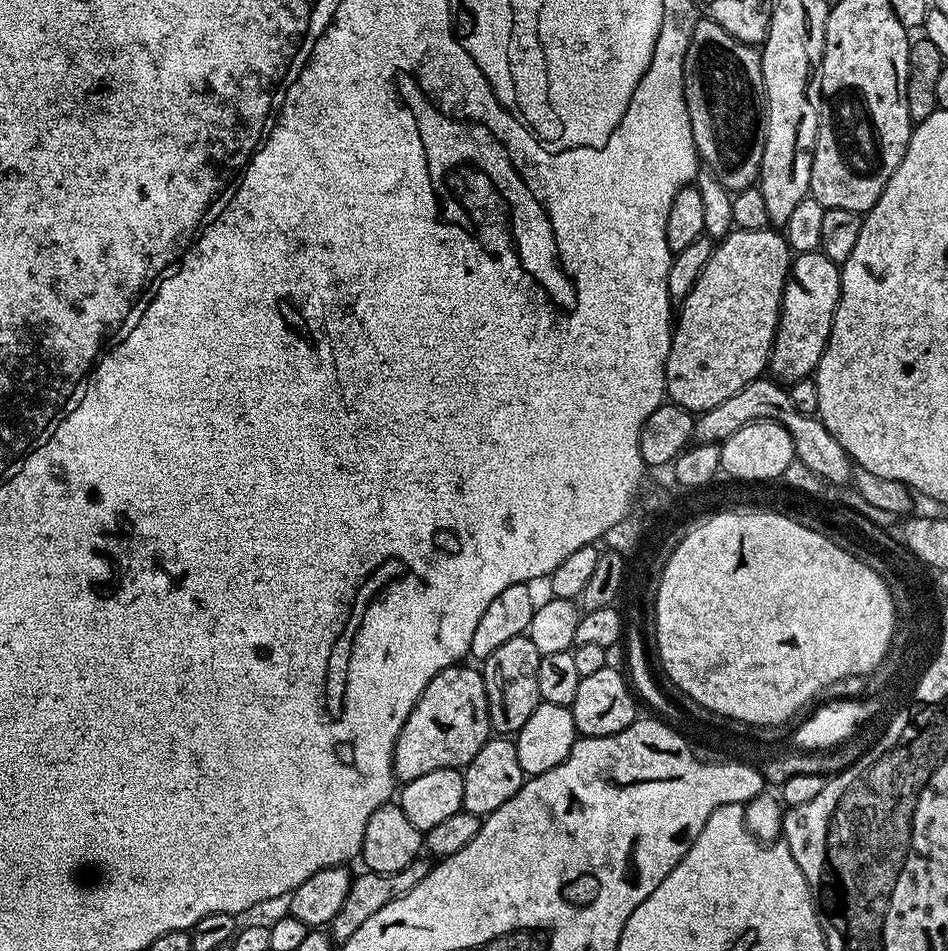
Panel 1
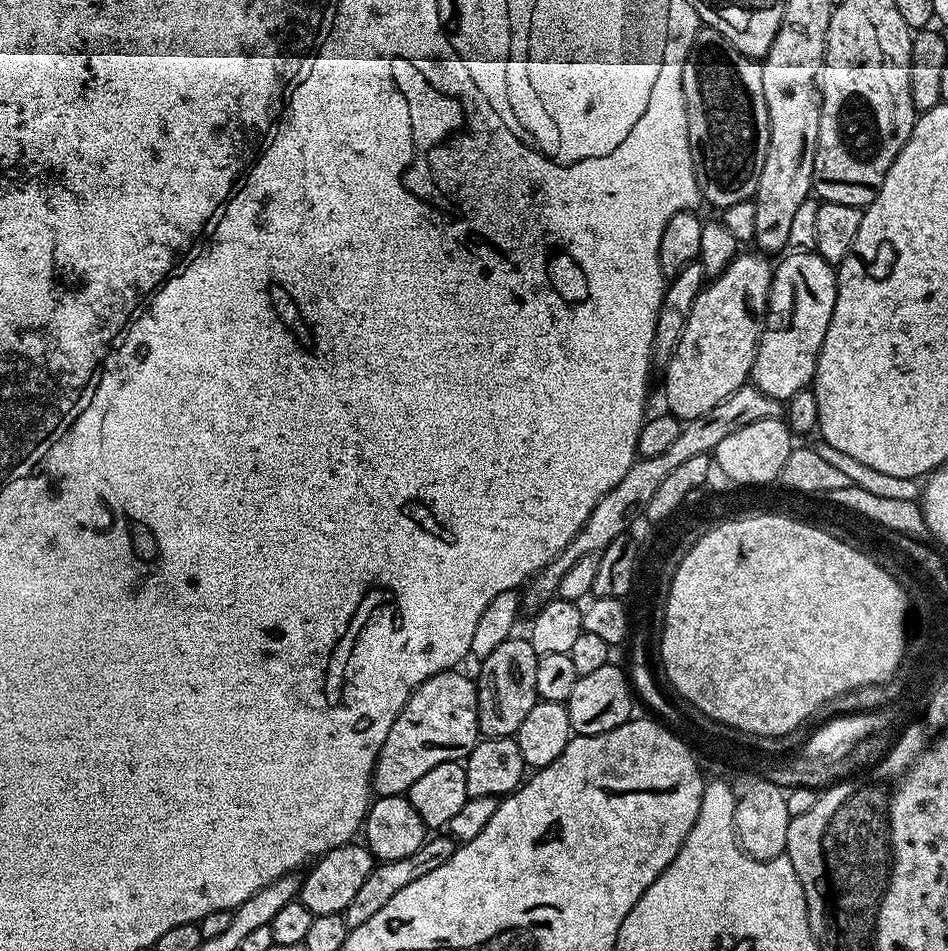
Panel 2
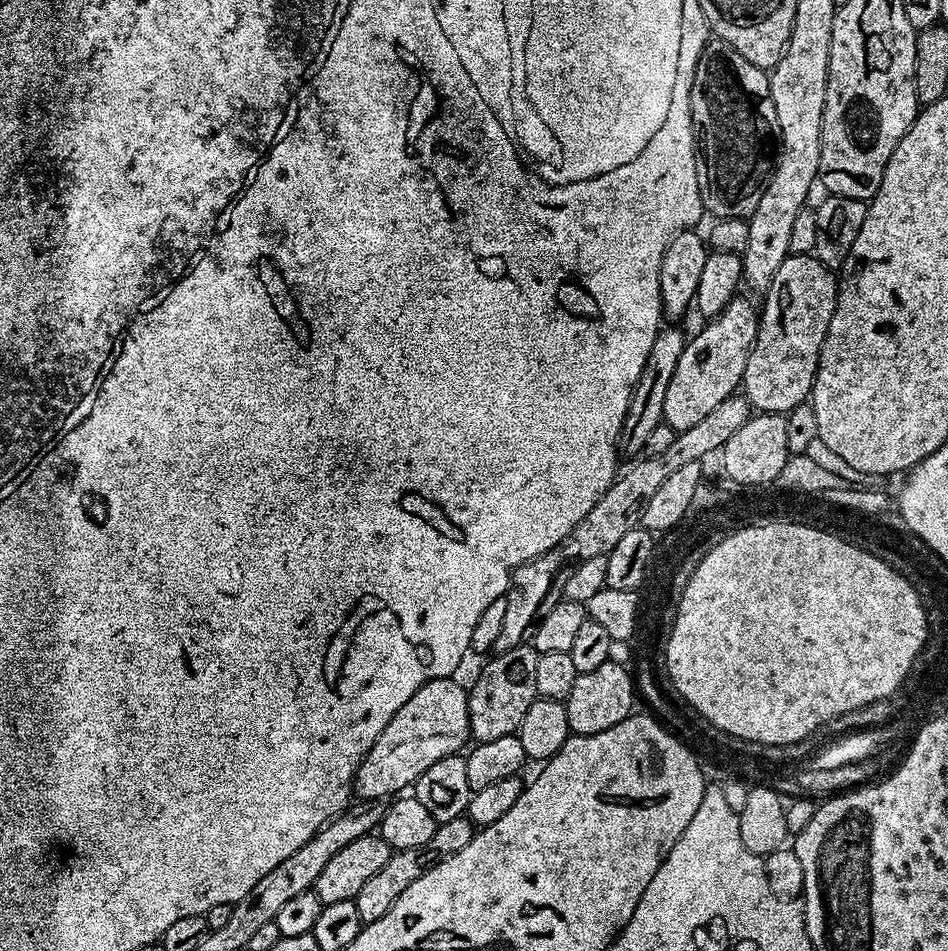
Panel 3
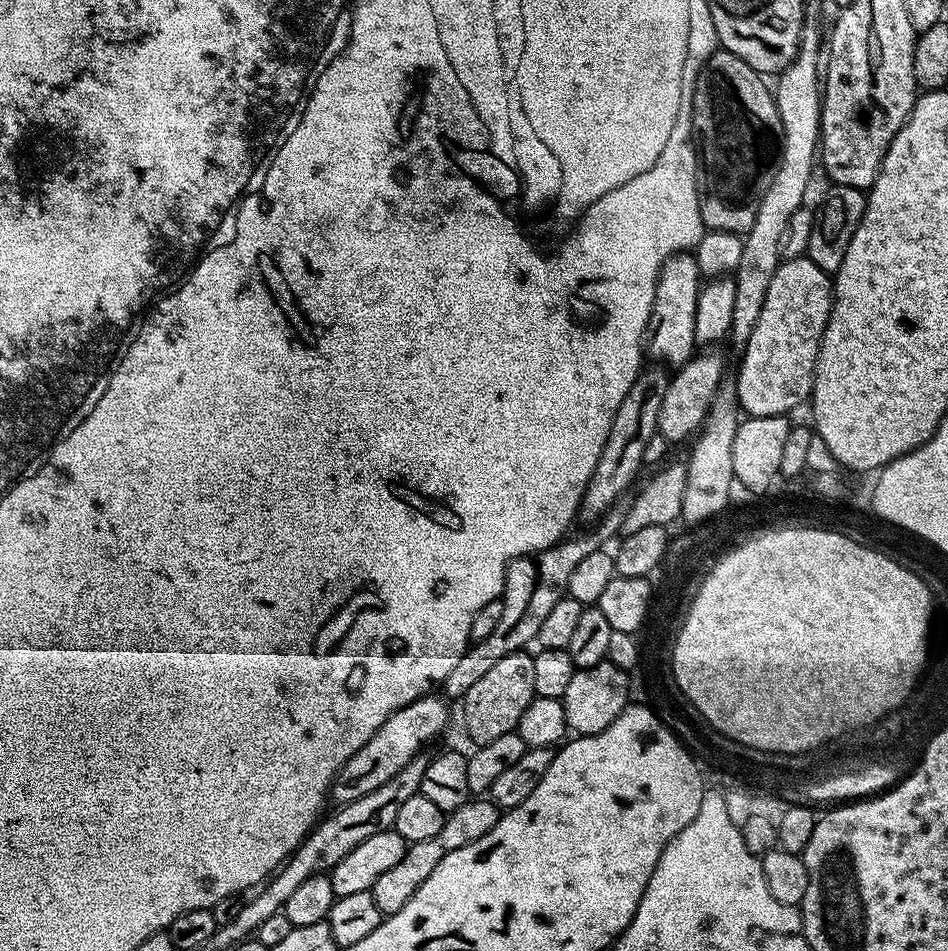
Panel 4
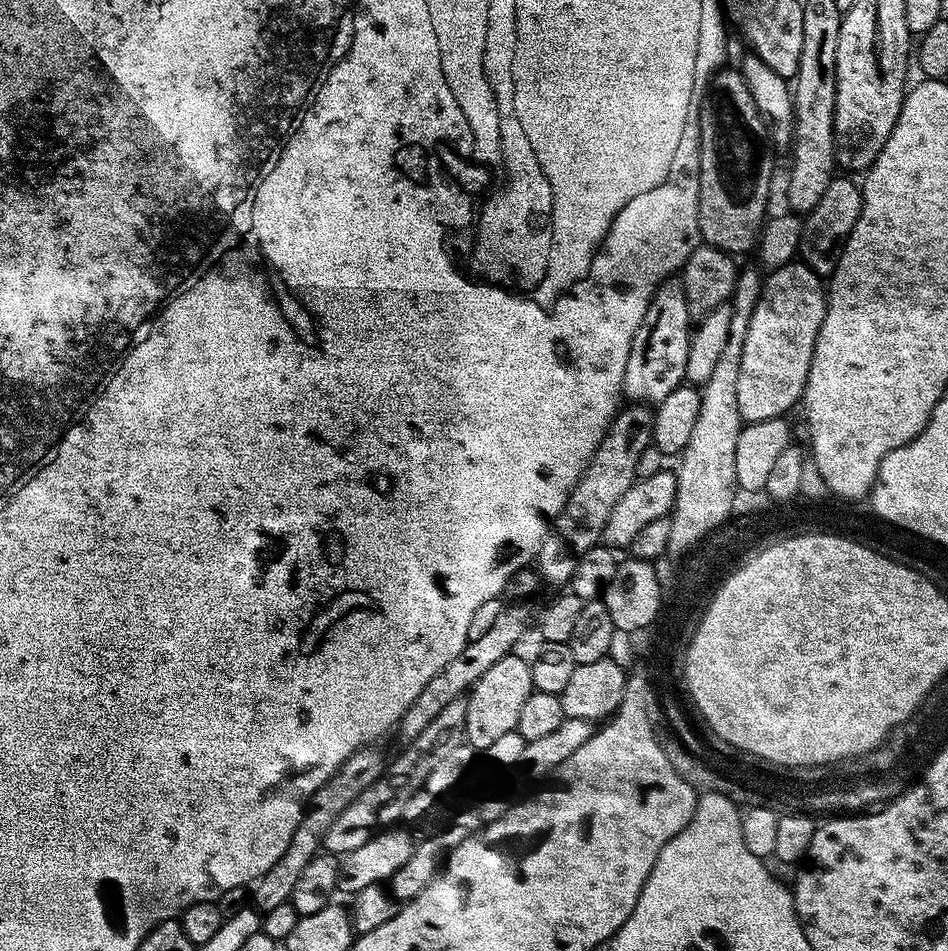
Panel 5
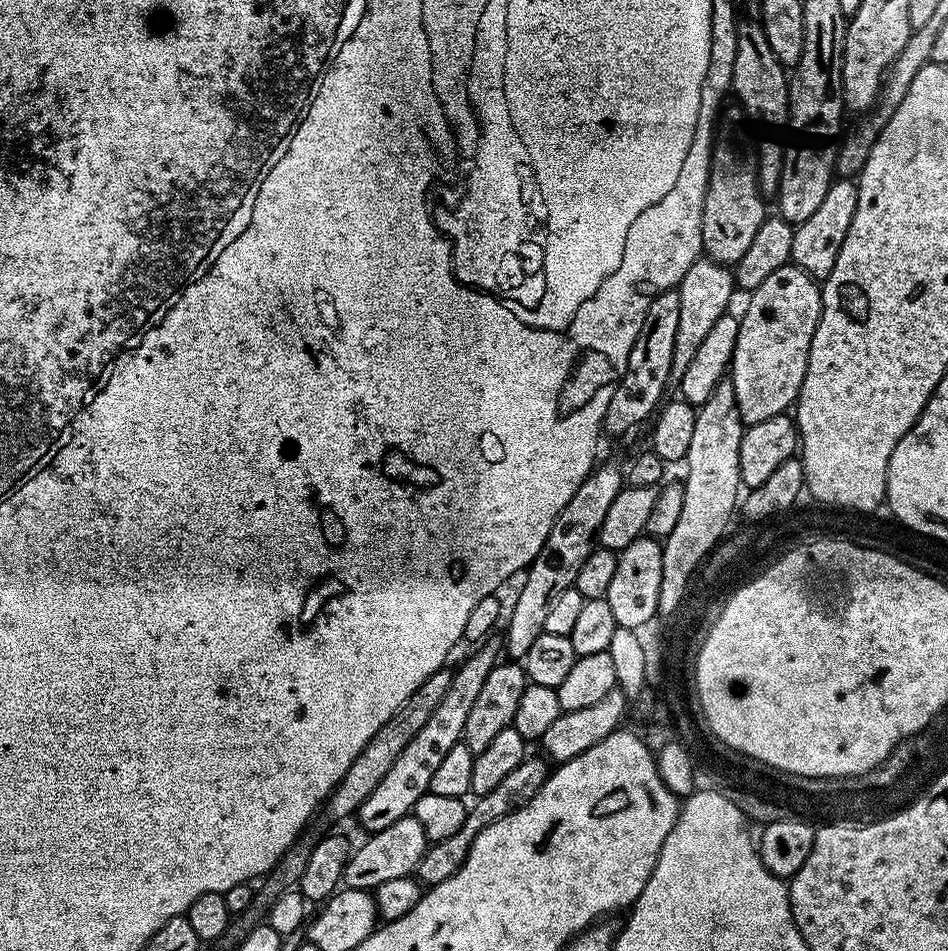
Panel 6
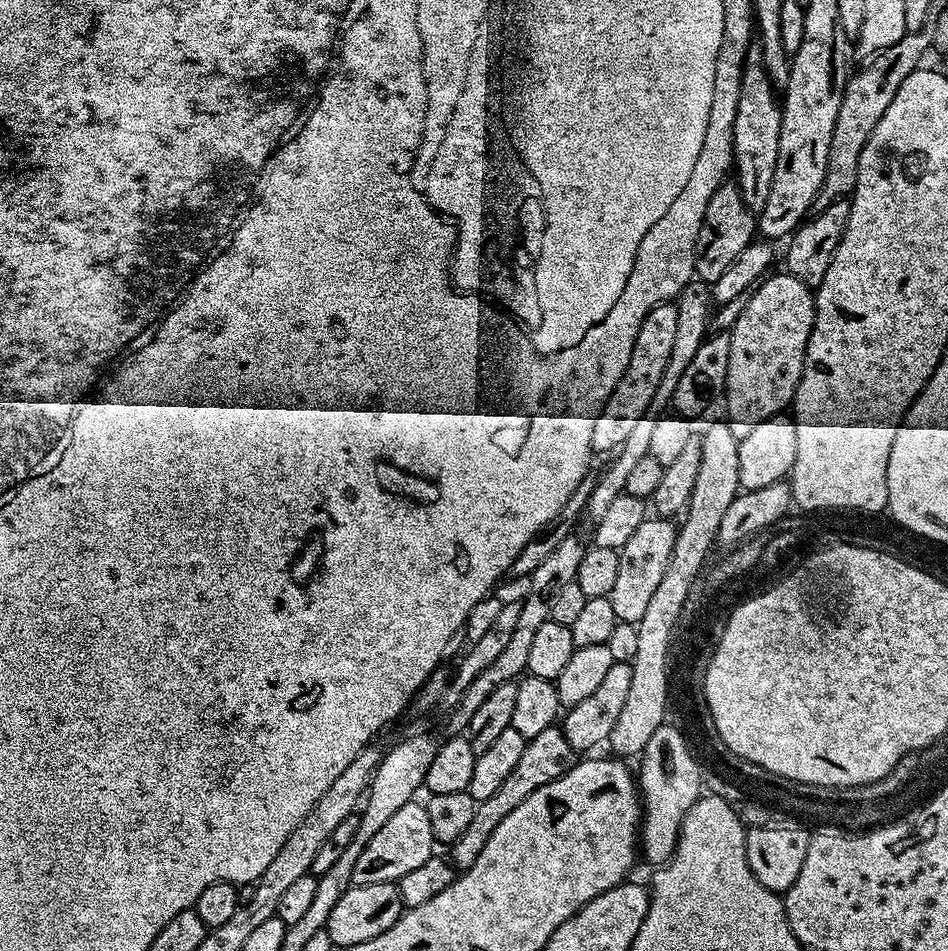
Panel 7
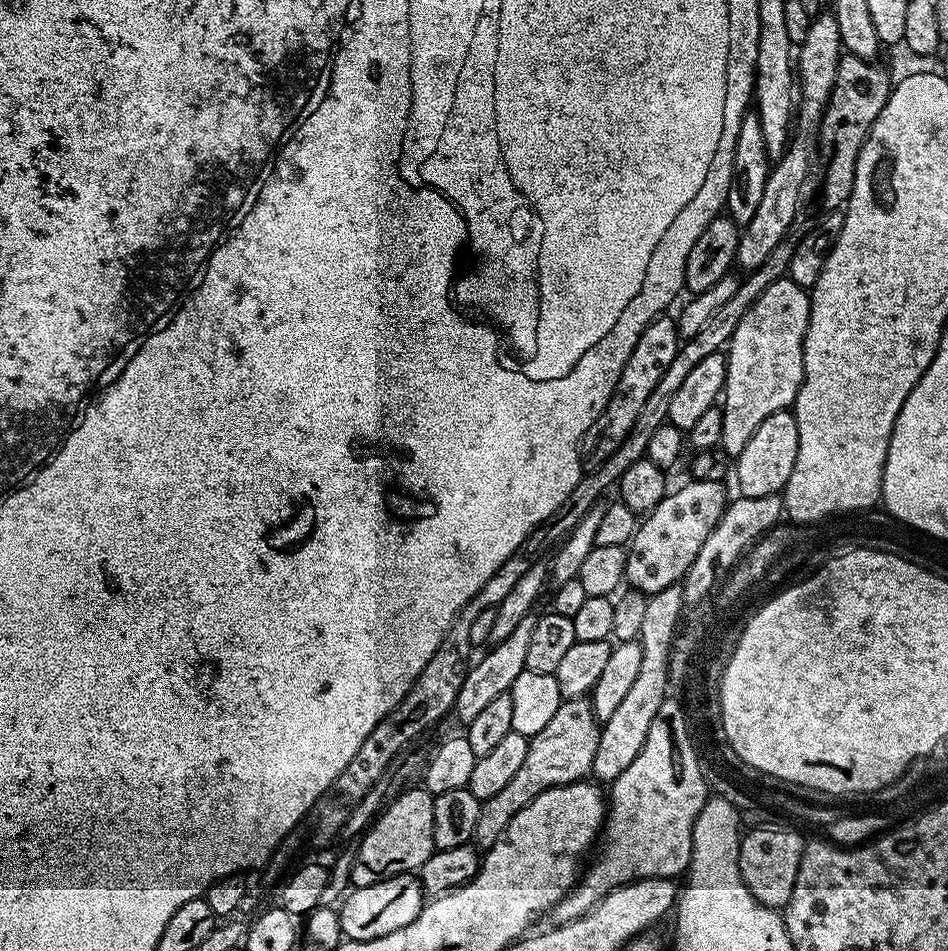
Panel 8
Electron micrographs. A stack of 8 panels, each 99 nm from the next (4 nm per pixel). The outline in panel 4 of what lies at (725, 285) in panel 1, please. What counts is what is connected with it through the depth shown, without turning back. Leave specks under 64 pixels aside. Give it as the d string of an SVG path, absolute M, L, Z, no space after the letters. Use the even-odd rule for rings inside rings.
M704 350L693 355L688 363L679 365L675 372L666 386L666 394L662 398L656 423L658 432L669 442L684 439L687 441L693 434L699 433L702 425L707 421L710 406L721 391L720 379L724 376L724 360L716 350Z

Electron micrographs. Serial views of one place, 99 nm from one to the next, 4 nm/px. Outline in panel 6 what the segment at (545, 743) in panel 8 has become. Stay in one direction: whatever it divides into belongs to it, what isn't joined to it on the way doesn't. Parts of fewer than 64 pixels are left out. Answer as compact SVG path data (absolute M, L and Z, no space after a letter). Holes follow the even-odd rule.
M544 758L539 759L524 759L518 766L518 770L510 773L495 790L490 790L490 794L475 797L476 805L473 803L469 807L466 822L462 822L462 827L455 834L450 834L450 838L442 838L429 843L424 857L420 859L420 865L415 870L415 875L421 885L431 886L446 882L446 878L450 878L466 862L474 838L478 838L478 834L482 834L482 830L486 830L486 826L490 826L503 816L509 816L511 812L517 812L528 805L530 798L534 798L534 794L538 794L538 790L542 790L542 786L548 781L550 775L549 761Z

